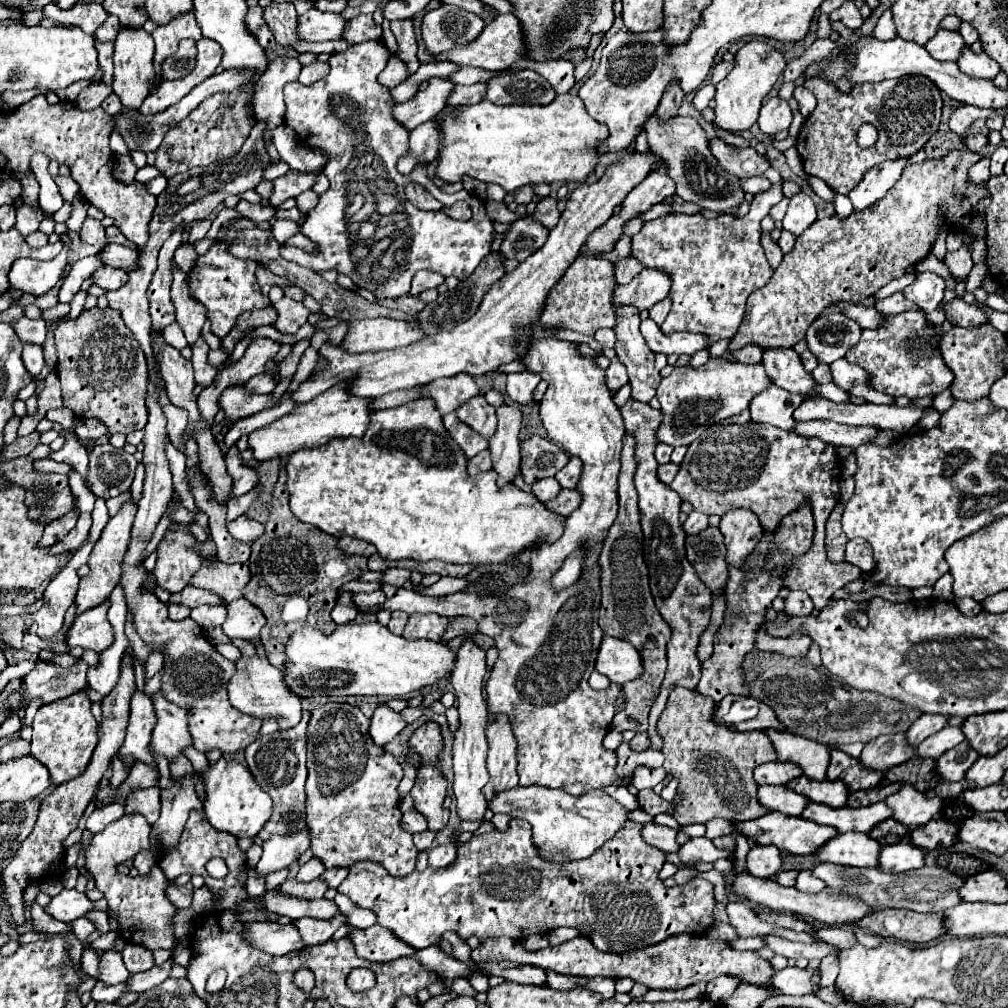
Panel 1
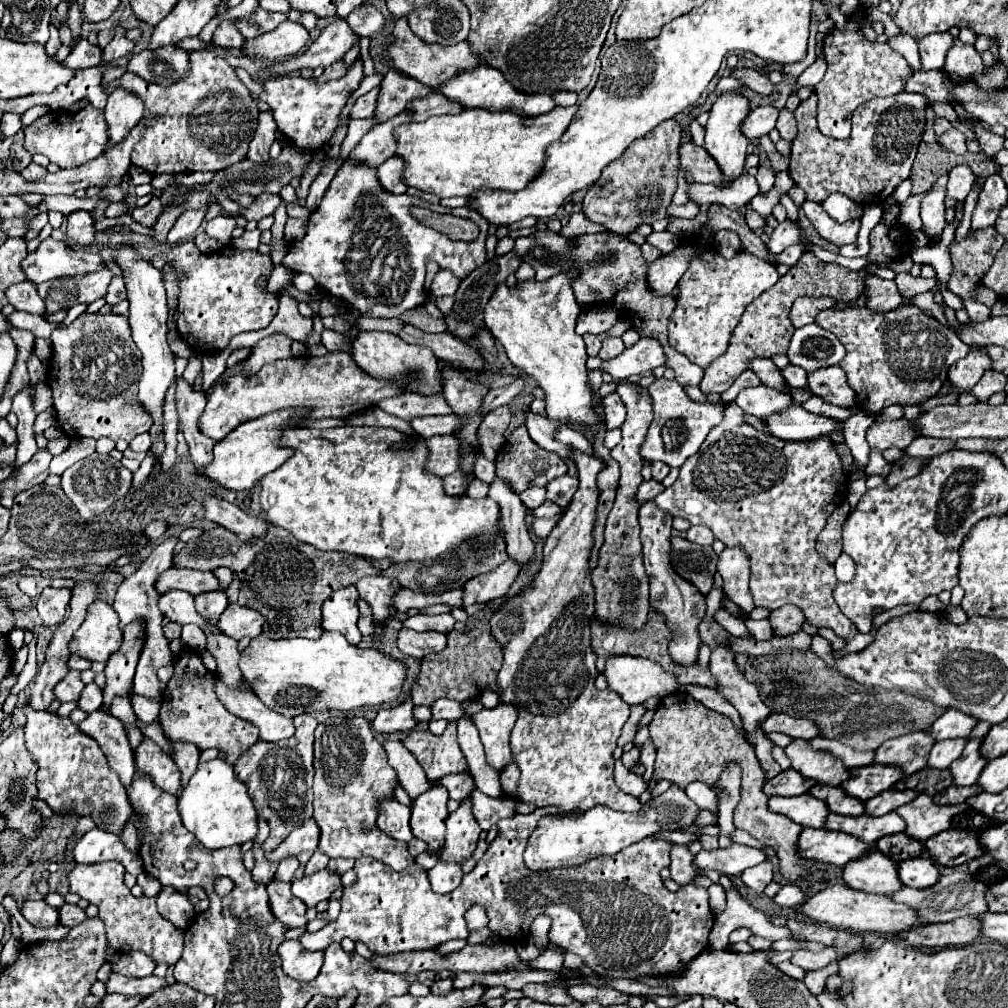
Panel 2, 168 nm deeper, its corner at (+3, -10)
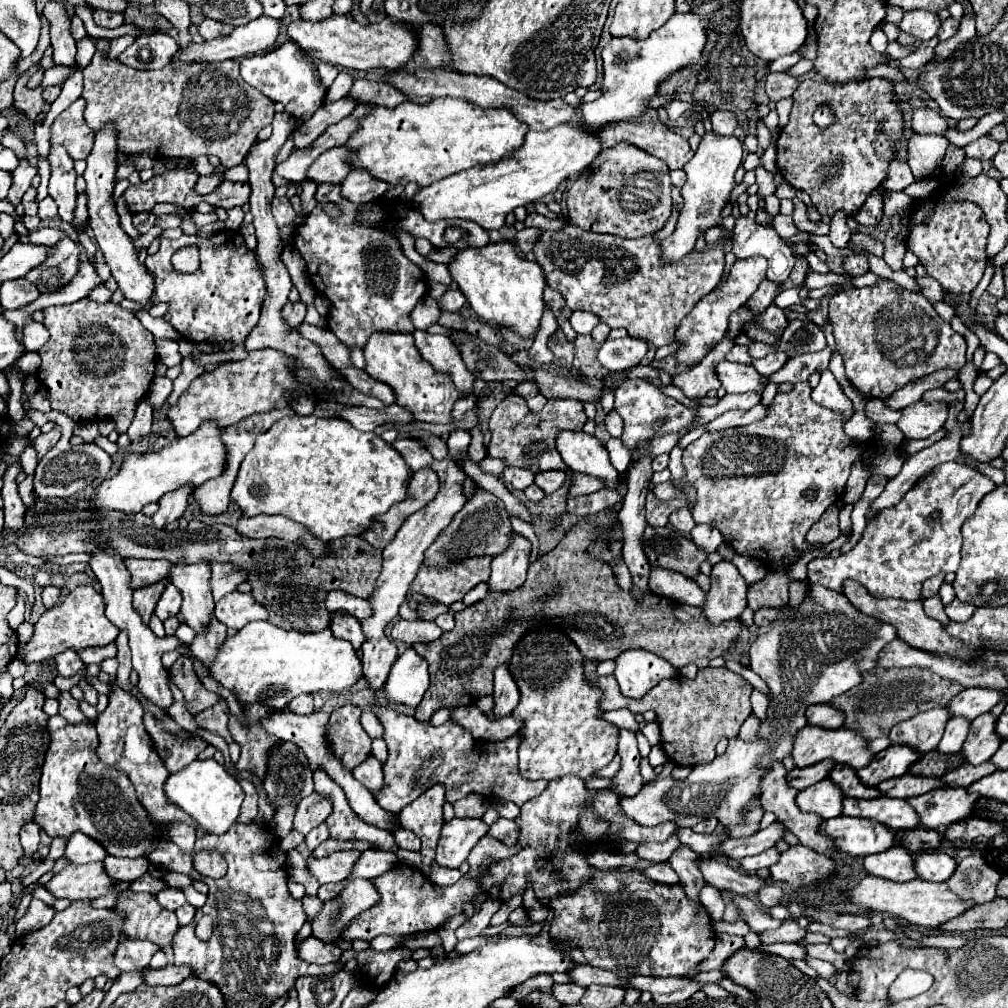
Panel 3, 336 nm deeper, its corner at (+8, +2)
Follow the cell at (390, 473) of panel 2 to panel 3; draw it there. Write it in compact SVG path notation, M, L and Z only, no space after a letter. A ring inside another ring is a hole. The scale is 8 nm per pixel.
M295 415L279 419L269 431L257 437L255 447L245 455L239 467L231 499L241 507L243 515L283 515L305 525L317 539L333 541L347 535L359 537L373 525L377 515L383 515L399 501L405 501L409 497L411 477L413 471L401 453L379 435L359 431L339 417L321 419L315 415Z

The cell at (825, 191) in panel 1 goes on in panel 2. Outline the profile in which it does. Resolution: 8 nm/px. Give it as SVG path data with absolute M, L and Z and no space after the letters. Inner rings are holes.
M842 193L830 195L830 197L822 203L822 207L824 207L824 211L826 211L832 219L836 219L838 223L844 223L844 221L848 221L848 219L860 219L862 213L864 213L864 207L862 207L862 205L854 203L852 199L848 199L848 197L842 195Z

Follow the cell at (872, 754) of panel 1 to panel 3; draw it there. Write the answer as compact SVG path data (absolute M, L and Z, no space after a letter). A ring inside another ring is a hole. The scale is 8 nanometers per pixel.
M945 709L919 713L907 721L897 723L897 727L893 727L889 733L889 741L891 745L907 745L919 753L929 753L941 741L947 721L949 713Z

